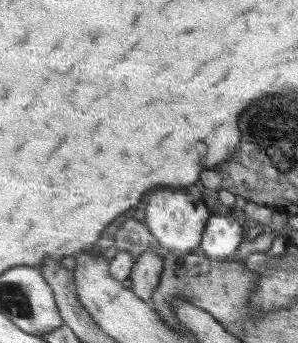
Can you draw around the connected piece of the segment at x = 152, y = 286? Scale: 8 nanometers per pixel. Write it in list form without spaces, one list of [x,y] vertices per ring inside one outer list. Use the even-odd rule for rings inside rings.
[[[145,250],[136,258],[129,277],[133,284],[131,289],[143,299],[143,302],[149,304],[151,296],[158,290],[164,265],[159,253],[153,250]]]

